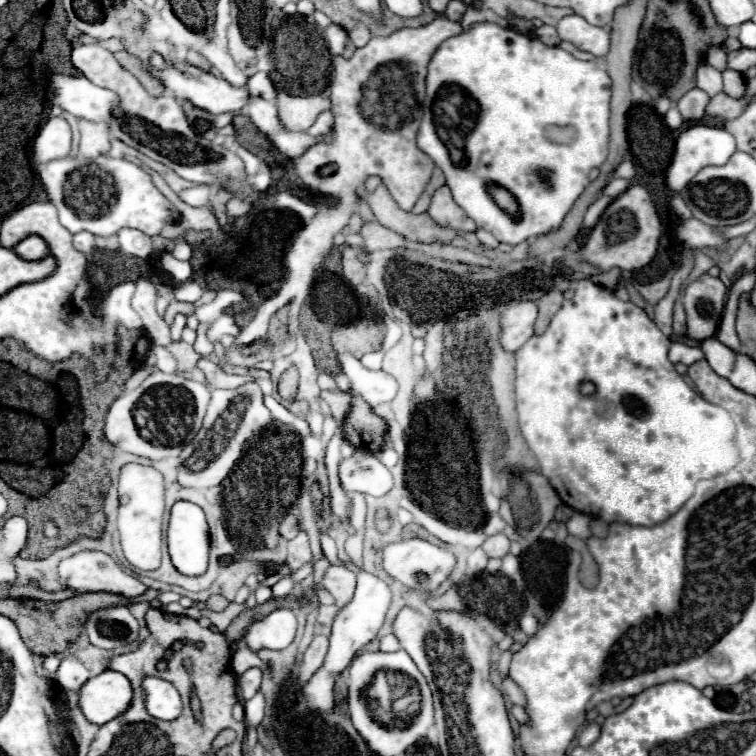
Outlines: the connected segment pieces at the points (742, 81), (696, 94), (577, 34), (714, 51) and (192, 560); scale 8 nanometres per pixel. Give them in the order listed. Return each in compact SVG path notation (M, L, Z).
M726 69L722 75L724 75L724 93L730 95L732 99L740 99L746 93L746 77L730 69Z
M690 89L680 101L678 101L678 109L682 113L682 117L690 117L690 119L700 119L704 115L704 109L708 105L708 97L706 93L702 93L700 89Z
M568 15L564 17L558 25L558 35L562 41L574 43L578 49L592 53L594 57L604 57L608 53L608 31L602 27L590 25L586 19L578 15Z
M710 45L710 49L708 49L708 63L712 67L716 67L718 71L724 71L726 69L726 53L724 53L724 49L718 47L718 45Z
M188 501L174 503L168 525L168 549L178 573L186 577L206 573L210 533L204 511L198 505Z

